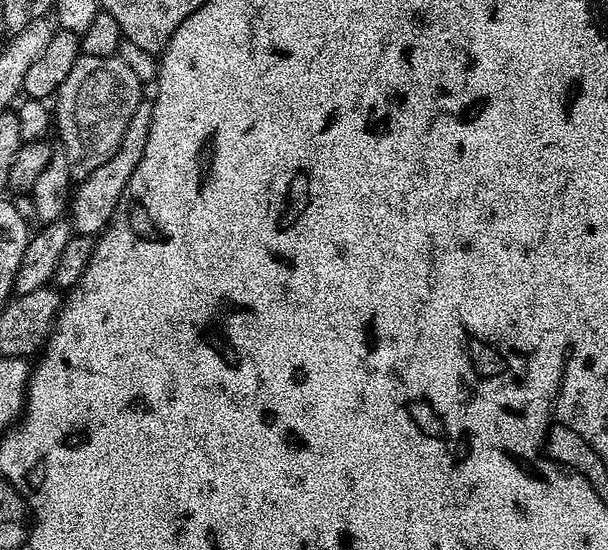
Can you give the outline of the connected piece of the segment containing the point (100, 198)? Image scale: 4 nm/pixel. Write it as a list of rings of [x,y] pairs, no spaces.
[[[142,102],[130,118],[130,126],[126,126],[126,134],[110,162],[98,166],[94,174],[90,174],[85,180],[75,185],[70,197],[70,223],[75,235],[89,238],[99,237],[100,233],[108,226],[114,210],[120,201],[122,190],[126,190],[126,182],[130,182],[130,174],[134,174],[134,166],[142,162],[142,154],[146,150],[146,138],[150,134],[150,122],[152,121],[152,105]]]

